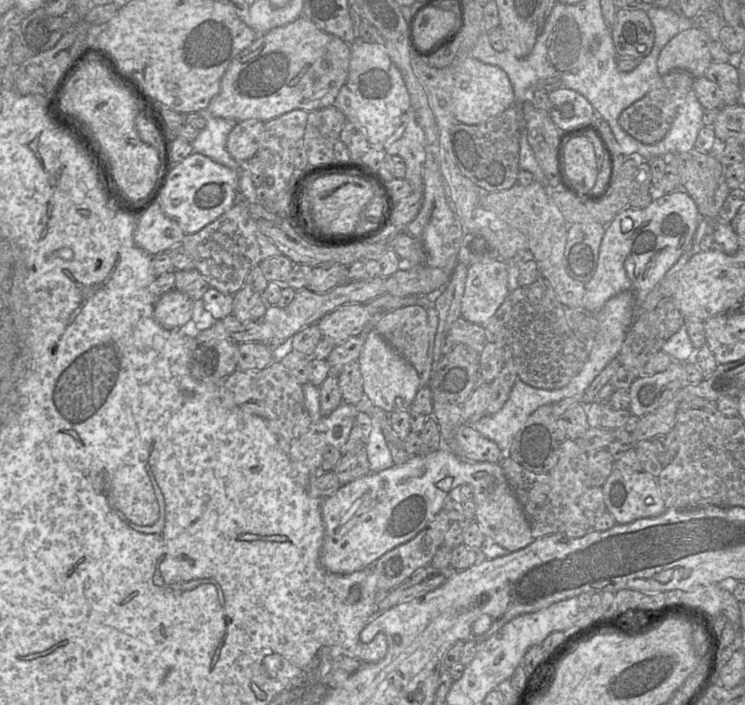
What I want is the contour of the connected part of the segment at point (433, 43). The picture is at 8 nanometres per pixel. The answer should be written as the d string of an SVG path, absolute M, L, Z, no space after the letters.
M436 7L422 9L413 23L415 42L423 54L430 54L450 36L455 26L456 19L451 11Z

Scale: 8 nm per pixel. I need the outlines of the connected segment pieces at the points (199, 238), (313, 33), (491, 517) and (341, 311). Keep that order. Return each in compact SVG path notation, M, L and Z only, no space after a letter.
M243 201L235 203L198 232L185 234L181 244L190 255L194 268L204 276L210 287L229 295L234 295L243 287L252 268L266 258L282 255L276 245L261 233L247 210L247 203Z
M302 15L284 26L259 34L248 48L240 52L229 64L221 79L220 91L206 109L216 117L241 122L248 119L269 121L295 109L315 111L331 106L347 81L350 58L350 44L323 31Z
M442 447L437 451L431 452L425 455L417 455L409 458L405 463L394 465L391 468L382 470L380 472L370 473L362 478L354 480L346 485L341 486L333 495L322 500L321 503L321 514L324 522L324 541L321 549L320 562L325 569L332 573L338 574L349 574L359 570L368 569L373 563L375 563L380 557L382 557L386 552L392 550L393 548L408 542L414 538L421 530L423 530L426 525L441 511L443 510L444 504L449 497L456 497L458 487L462 485L469 485L473 490L475 503L475 518L474 521L478 523L482 532L486 537L490 537L500 546L508 549L510 552L517 551L528 546L533 540L531 534L531 527L522 509L522 506L517 499L514 491L509 485L506 476L503 472L500 463L492 462L472 462L467 459L457 456L452 451L446 447Z
M348 303L325 315L317 325L322 336L332 338L337 345L358 336L371 318L366 304Z

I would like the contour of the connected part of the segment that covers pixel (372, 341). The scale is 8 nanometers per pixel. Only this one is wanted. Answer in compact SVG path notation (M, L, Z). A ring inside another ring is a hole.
M373 329L368 333L357 362L363 378L364 395L370 403L387 413L411 408L421 387L420 374L385 341L377 330Z

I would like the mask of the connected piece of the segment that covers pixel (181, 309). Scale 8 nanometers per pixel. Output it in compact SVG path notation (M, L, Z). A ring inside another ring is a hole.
M174 288L158 298L154 318L166 329L181 328L191 320L194 304L194 300Z

